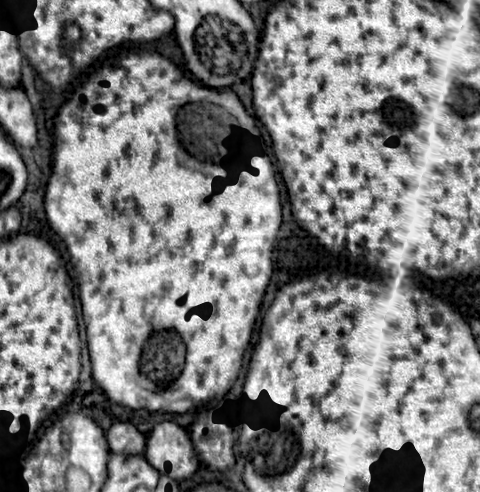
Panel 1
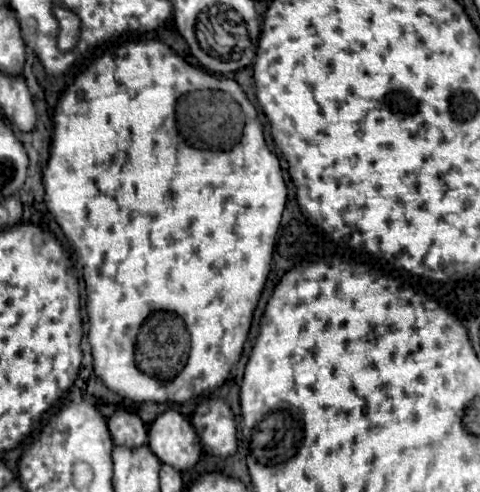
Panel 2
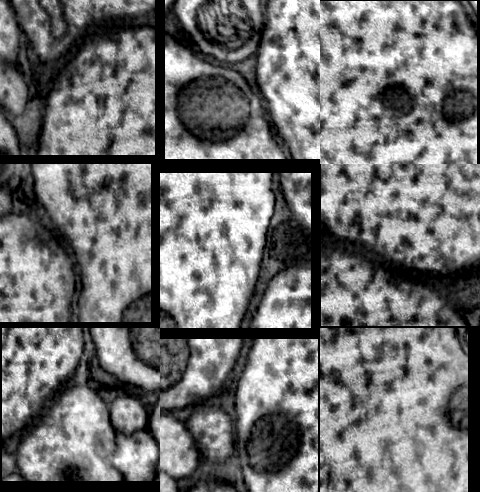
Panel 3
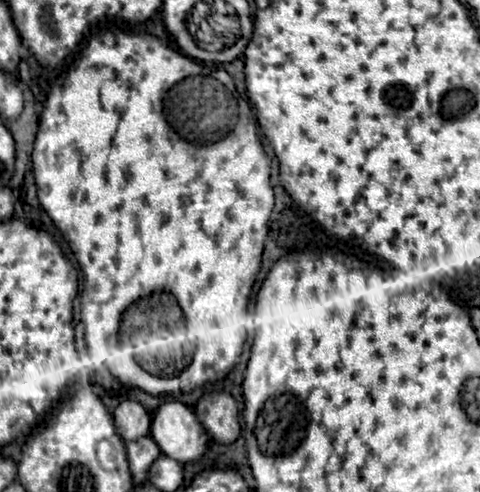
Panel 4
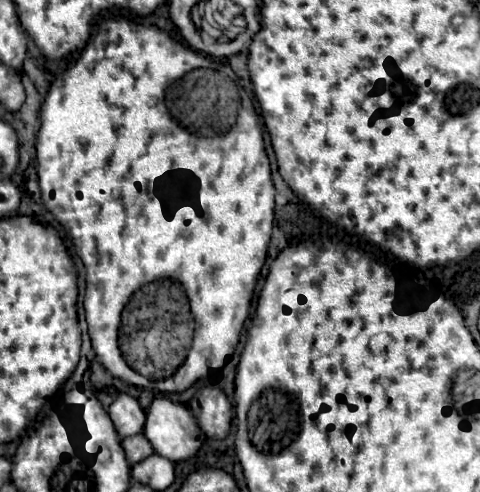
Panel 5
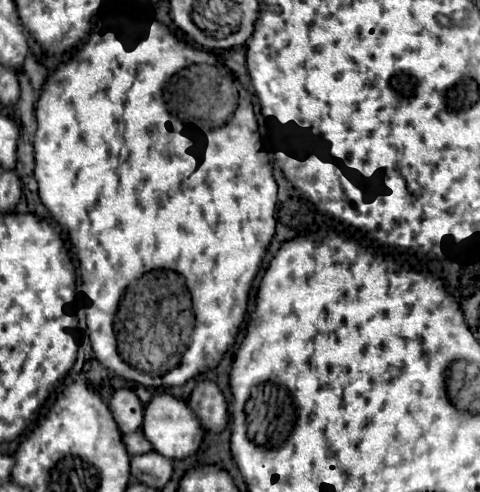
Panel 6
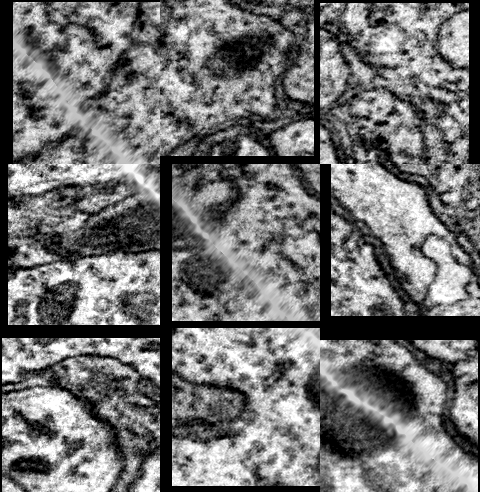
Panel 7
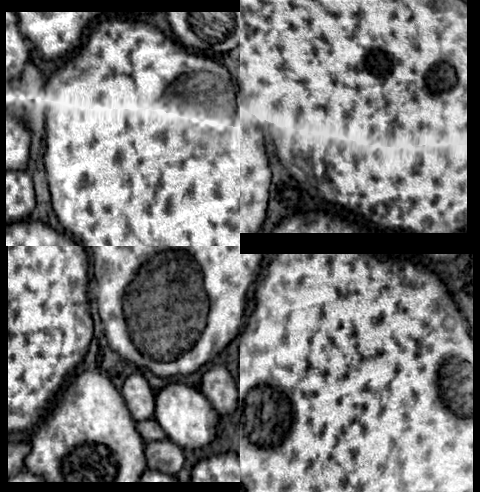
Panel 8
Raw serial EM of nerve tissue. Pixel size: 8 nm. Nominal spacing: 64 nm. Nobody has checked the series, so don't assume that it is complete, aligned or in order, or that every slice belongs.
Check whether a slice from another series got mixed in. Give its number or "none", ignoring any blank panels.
7

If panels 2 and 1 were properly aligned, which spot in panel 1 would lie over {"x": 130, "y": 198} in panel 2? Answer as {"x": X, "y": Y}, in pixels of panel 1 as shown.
{"x": 127, "y": 206}

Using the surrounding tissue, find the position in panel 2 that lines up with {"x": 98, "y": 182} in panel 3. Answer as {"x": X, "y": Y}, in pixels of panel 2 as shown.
{"x": 108, "y": 189}

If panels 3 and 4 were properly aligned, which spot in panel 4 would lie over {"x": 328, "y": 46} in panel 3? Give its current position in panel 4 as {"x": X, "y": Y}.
{"x": 326, "y": 47}

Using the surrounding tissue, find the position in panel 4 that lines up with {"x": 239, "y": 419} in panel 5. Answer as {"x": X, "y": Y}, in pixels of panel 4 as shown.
{"x": 245, "y": 417}

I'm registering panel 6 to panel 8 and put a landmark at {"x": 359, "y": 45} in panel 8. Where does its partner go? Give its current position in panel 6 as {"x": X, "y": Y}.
{"x": 380, "y": 59}

